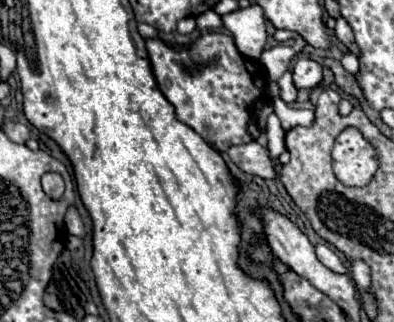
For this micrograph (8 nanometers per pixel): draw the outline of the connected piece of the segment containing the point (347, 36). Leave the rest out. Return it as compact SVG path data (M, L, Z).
M337 18L337 26L335 26L335 34L337 34L337 38L349 48L349 52L351 54L355 54L355 56L361 56L361 50L359 50L359 46L355 44L355 36L353 36L353 30L351 30L351 26L343 20L343 18Z

